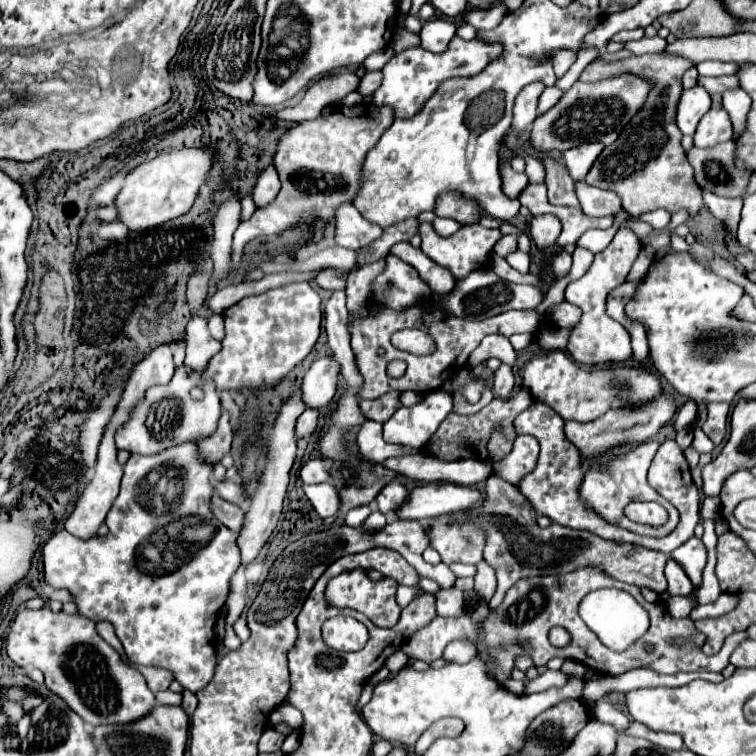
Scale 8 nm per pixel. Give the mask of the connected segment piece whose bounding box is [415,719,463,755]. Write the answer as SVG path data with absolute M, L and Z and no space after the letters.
M441 719L441 721L433 723L433 725L421 735L419 743L415 745L415 753L417 753L417 755L423 755L435 739L447 737L447 735L449 735L449 737L455 737L461 729L463 729L461 719Z

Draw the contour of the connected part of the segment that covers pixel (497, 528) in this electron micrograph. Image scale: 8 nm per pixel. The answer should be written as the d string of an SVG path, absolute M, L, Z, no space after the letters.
M495 471L489 475L485 483L487 483L485 503L473 511L467 511L465 515L453 515L453 519L447 519L447 523L481 523L481 527L485 527L487 539L483 559L495 569L499 581L499 587L493 599L489 601L491 611L495 611L503 603L507 589L521 577L569 573L587 565L597 565L609 577L619 579L623 583L649 587L657 593L663 593L667 589L663 567L669 555L633 543L615 543L591 531L569 529L559 523L551 523L549 531L545 531L537 527L537 513L533 511L533 505L525 499L525 495L515 485L507 483Z

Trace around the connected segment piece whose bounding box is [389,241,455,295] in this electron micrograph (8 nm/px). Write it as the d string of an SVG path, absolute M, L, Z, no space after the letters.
M409 241L395 243L389 249L389 253L397 255L405 263L413 265L419 271L419 275L425 279L425 283L431 287L431 291L437 293L437 295L445 295L445 293L450 292L455 286L454 277L448 269L431 261L420 248L411 247Z

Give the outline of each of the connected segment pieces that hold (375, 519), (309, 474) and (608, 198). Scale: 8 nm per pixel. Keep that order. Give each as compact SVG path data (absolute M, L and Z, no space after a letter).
M373 511L371 515L367 518L367 521L363 523L367 529L371 529L371 531L377 531L379 527L385 527L385 523L387 523L387 519L385 519L385 515L381 513L381 511Z
M309 459L301 469L303 483L325 483L329 481L329 471L323 459Z
M575 183L575 185L585 215L605 217L605 215L617 215L621 211L621 197L615 191L603 191L587 183Z

